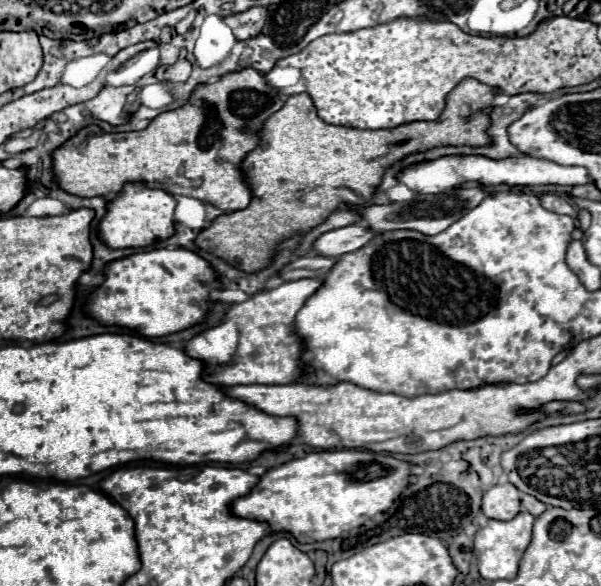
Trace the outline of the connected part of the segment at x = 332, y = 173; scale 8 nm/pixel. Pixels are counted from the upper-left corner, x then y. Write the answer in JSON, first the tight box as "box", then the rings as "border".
{"box":[194,78,494,272],"border":[[[464,78],[464,80],[462,80],[458,86],[454,86],[454,90],[446,96],[446,110],[442,112],[442,118],[438,118],[438,122],[408,122],[406,126],[396,126],[394,130],[354,130],[354,128],[348,128],[348,126],[326,124],[326,122],[322,122],[322,120],[318,118],[318,114],[316,114],[316,110],[314,110],[314,104],[312,104],[312,100],[310,100],[308,94],[294,94],[294,96],[288,96],[288,100],[284,102],[284,106],[282,106],[278,112],[274,112],[274,114],[264,122],[262,130],[258,132],[258,136],[260,136],[258,146],[256,146],[254,150],[250,150],[250,154],[246,154],[246,158],[244,158],[242,164],[240,164],[240,172],[242,172],[242,176],[244,176],[244,182],[250,186],[250,192],[252,192],[250,206],[246,206],[246,210],[234,210],[234,212],[226,212],[226,214],[222,214],[222,216],[214,218],[214,220],[210,222],[208,228],[204,228],[204,230],[198,232],[194,244],[196,244],[200,250],[206,250],[206,252],[210,252],[210,254],[214,254],[214,256],[226,260],[230,266],[236,266],[236,268],[242,270],[242,272],[256,272],[256,270],[268,266],[270,260],[272,260],[272,256],[274,256],[276,244],[282,242],[284,238],[288,238],[288,236],[292,236],[292,234],[296,234],[296,232],[306,232],[306,230],[318,226],[318,224],[324,222],[326,216],[328,216],[330,212],[334,212],[342,202],[346,202],[346,204],[364,204],[366,200],[370,200],[372,194],[374,194],[374,188],[380,184],[380,178],[382,178],[386,166],[392,166],[396,160],[402,160],[406,154],[414,154],[414,152],[428,150],[428,148],[434,148],[434,146],[448,146],[448,144],[452,144],[452,146],[464,146],[464,144],[468,144],[468,146],[482,146],[482,144],[488,144],[490,138],[488,138],[486,130],[488,130],[488,126],[490,126],[488,110],[492,108],[492,104],[490,104],[492,94],[494,94],[494,90],[492,90],[490,86],[486,86],[486,84],[478,82],[478,80],[472,80],[472,78]]]}

